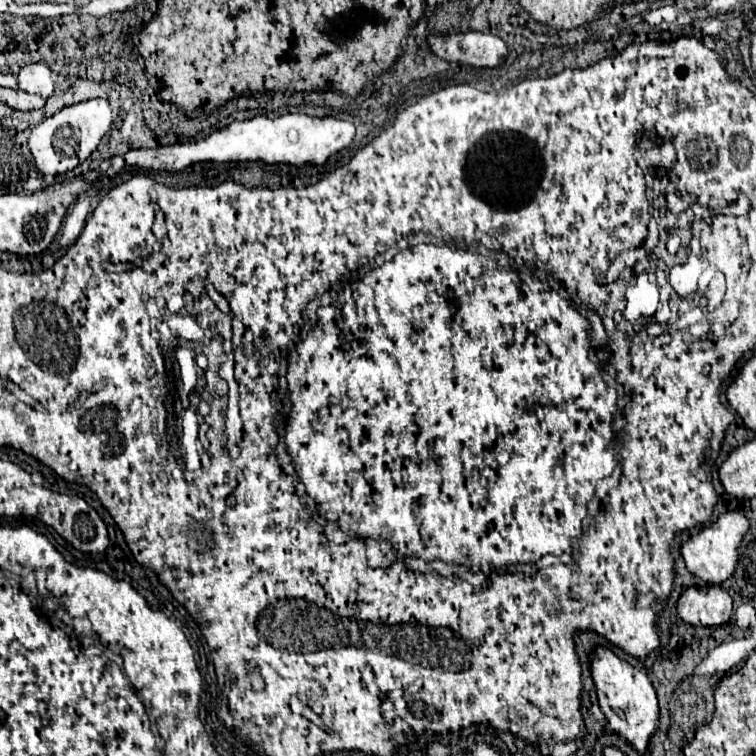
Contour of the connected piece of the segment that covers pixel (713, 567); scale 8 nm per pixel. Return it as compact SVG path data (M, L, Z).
M728 511L724 515L720 515L716 519L716 523L700 529L696 535L690 535L682 547L680 547L680 555L686 563L686 569L696 575L698 579L712 583L712 585L720 585L722 581L726 581L734 569L736 569L736 561L738 561L738 547L748 531L750 523L746 519L744 513L740 511Z

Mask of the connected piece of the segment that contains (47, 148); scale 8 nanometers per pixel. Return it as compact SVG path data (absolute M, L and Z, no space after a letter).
M102 97L68 105L58 113L50 115L32 129L28 139L28 147L36 159L38 171L42 171L44 175L60 175L72 171L92 155L92 151L98 147L102 135L110 129L110 125L112 125L110 105L108 99Z

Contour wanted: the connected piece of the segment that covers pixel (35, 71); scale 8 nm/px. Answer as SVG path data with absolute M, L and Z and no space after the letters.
M30 63L18 73L18 89L48 99L54 93L54 73L46 63Z

